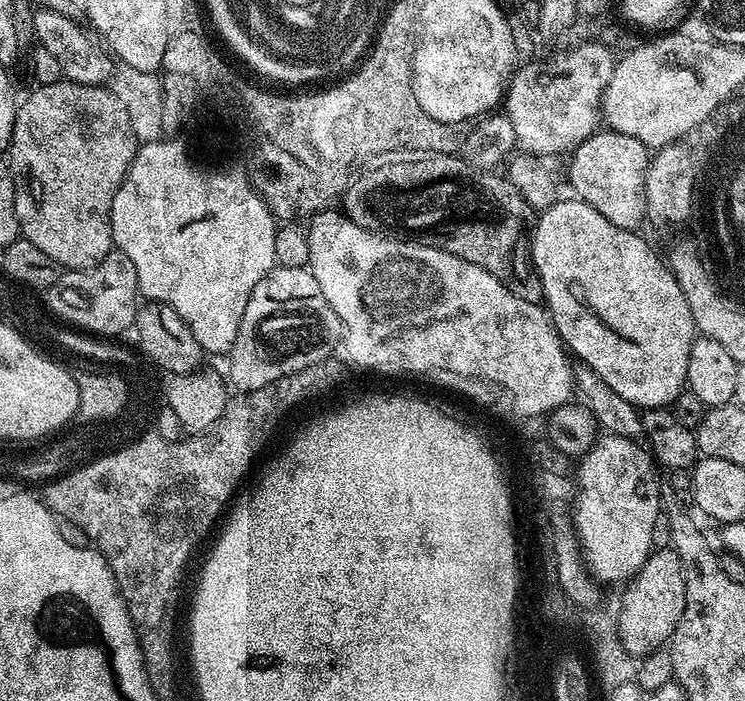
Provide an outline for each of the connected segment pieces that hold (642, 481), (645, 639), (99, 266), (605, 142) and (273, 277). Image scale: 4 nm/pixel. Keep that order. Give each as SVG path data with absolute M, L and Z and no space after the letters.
M611 434L599 437L595 449L582 466L582 500L578 510L578 528L584 540L590 566L602 578L624 578L644 558L646 546L653 543L653 528L660 519L660 484L656 482L656 471L651 453L635 439Z
M671 546L657 547L651 564L644 568L643 576L640 576L633 585L625 601L621 628L624 632L624 641L628 648L631 648L632 657L635 657L637 652L644 656L644 649L649 652L663 649L671 641L685 606L686 578L680 555Z
M119 250L109 252L102 262L98 262L93 268L82 268L79 270L68 270L60 277L55 288L47 289L46 296L52 299L51 311L55 313L61 321L75 326L88 334L95 334L100 338L116 338L119 332L124 332L127 328L131 329L136 323L138 303L141 299L140 287L138 286L138 270L134 270L134 262L126 258L126 254Z
M597 130L571 149L568 180L572 183L575 199L589 204L606 222L627 232L640 230L646 224L646 174L650 163L650 150L630 134Z
M277 266L258 282L246 304L238 338L227 357L227 379L240 394L262 390L278 378L329 359L345 336L343 322L334 314L334 306L326 302L326 294L322 294L322 286L318 286L311 271Z

